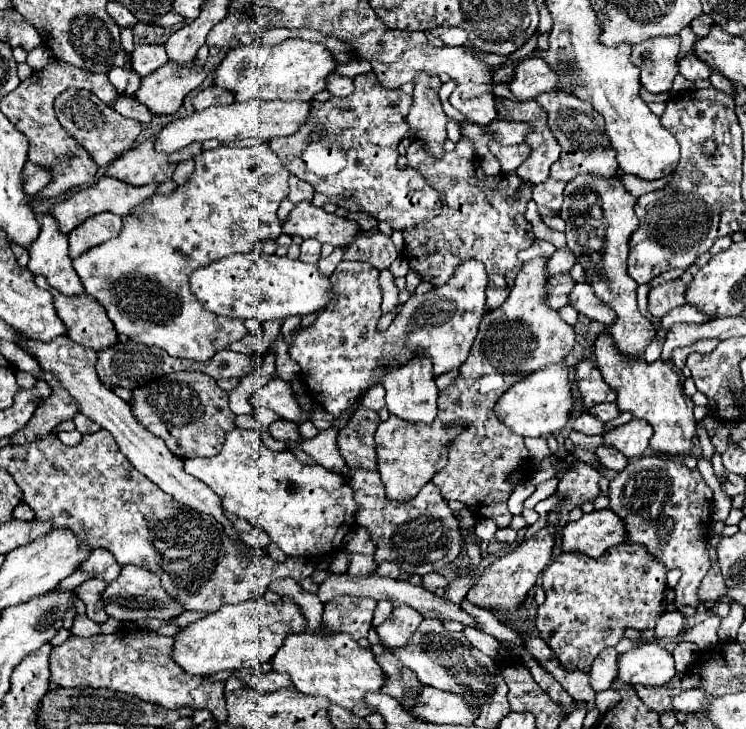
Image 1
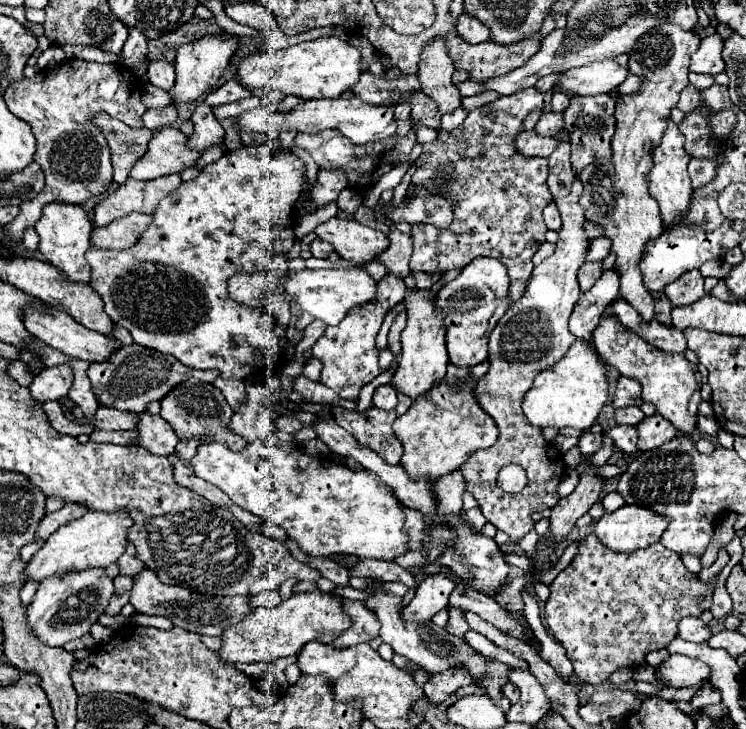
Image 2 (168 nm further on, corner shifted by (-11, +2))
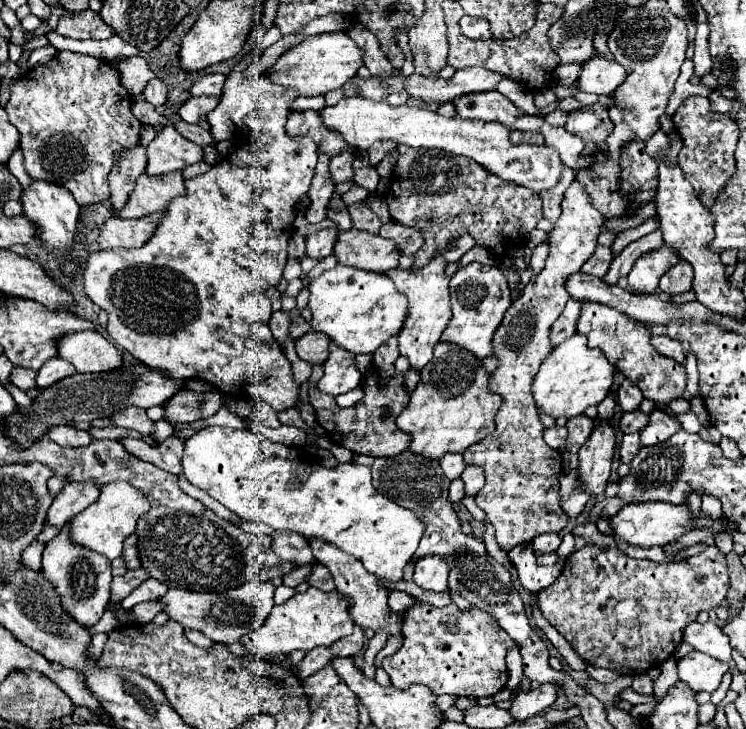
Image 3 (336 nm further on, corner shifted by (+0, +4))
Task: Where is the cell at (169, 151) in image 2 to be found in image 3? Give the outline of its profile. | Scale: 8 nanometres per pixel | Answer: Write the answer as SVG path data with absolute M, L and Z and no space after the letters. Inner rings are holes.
M165 125L157 137L147 145L147 169L149 175L163 175L169 171L181 171L187 165L199 163L203 149L185 137L181 137L171 125Z

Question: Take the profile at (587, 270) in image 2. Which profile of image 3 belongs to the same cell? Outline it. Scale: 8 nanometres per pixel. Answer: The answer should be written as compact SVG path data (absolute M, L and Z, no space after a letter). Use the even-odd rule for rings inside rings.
M597 247L595 253L583 263L581 267L581 273L587 273L587 275L595 275L595 277L603 277L609 269L613 261L613 255L611 255L611 249L609 247Z

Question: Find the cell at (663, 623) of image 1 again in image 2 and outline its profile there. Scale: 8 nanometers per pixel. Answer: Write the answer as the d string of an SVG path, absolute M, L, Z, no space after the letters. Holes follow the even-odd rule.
M686 617L686 619L682 619L678 629L680 629L678 637L682 637L684 641L708 643L708 639L712 637L712 631L710 631L708 623L704 623L700 617Z

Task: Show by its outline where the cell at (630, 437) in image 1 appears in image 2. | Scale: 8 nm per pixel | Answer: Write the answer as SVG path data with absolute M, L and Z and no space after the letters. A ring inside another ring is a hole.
M660 413L646 417L644 423L636 425L636 429L640 451L652 451L678 435L676 427L672 427L672 423L668 423L668 419L664 419Z

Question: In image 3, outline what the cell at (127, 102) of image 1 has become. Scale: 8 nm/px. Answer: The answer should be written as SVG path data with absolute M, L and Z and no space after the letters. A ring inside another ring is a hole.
M175 119L171 125L173 125L181 135L185 135L189 141L193 141L193 143L197 143L197 145L215 145L215 141L211 139L209 131L203 129L201 125L189 125L189 123L179 121L179 119Z

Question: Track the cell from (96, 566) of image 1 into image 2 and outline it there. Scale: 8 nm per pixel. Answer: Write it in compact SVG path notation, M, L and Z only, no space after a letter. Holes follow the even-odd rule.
M132 543L126 547L126 553L118 559L118 565L120 575L138 575L144 569L144 563L140 563L140 559L136 557L136 549Z

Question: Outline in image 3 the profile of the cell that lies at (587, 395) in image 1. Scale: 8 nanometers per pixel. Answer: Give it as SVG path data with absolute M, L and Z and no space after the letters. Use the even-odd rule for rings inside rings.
M623 381L617 389L617 403L623 411L633 411L639 407L639 403L643 401L641 389L637 389L637 385L633 385L633 381Z

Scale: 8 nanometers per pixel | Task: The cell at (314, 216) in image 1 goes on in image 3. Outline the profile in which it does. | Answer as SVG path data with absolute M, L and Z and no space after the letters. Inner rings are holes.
M359 229L339 231L333 255L341 265L375 273L385 273L399 265L399 253L393 241Z

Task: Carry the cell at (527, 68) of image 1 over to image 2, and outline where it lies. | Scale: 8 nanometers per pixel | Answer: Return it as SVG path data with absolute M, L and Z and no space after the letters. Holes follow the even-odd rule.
M604 59L564 71L558 83L566 93L598 95L598 93L612 93L624 83L626 77L628 77L626 67L618 65L616 59Z

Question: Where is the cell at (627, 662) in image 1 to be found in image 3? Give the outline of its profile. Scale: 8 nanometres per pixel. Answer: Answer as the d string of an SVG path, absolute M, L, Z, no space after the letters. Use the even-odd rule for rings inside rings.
M693 651L677 661L679 681L687 683L693 691L715 691L721 683L723 673L727 671L727 663L721 663L699 651Z

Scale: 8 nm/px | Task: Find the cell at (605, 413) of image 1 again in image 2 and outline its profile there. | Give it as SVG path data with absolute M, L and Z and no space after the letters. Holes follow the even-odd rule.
M622 407L622 409L616 409L614 419L618 425L636 427L636 423L640 423L644 419L644 413L640 411L640 407Z

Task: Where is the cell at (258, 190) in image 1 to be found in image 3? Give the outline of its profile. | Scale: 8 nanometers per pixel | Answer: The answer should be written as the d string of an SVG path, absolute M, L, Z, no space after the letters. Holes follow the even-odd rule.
M251 67L245 71L243 81L239 85L239 95L241 95L241 103L239 107L233 111L233 123L235 123L235 132L240 139L255 139L258 145L247 145L241 147L239 151L231 153L227 159L221 159L217 165L213 165L207 173L187 179L185 181L185 195L175 197L169 201L165 215L161 217L161 223L157 225L155 233L151 235L151 239L139 247L139 249L111 249L109 253L105 251L93 251L87 257L87 265L83 269L83 287L87 297L99 305L103 311L107 311L109 315L109 323L107 323L107 333L111 337L113 343L117 343L119 347L123 347L125 351L129 351L135 359L143 361L145 365L153 367L153 369L163 369L167 371L171 377L175 379L203 379L209 381L213 385L217 385L223 393L229 395L237 395L243 389L247 391L247 395L251 397L259 397L265 403L269 403L275 411L283 411L287 407L295 407L297 401L297 385L293 383L293 373L291 373L291 363L289 359L283 355L279 343L273 339L267 323L271 317L271 301L265 297L265 287L269 285L277 285L281 275L283 275L283 267L287 261L287 241L293 233L293 219L295 219L295 211L293 207L297 205L299 197L303 193L309 191L311 179L313 179L313 171L315 171L315 163L317 163L317 145L309 139L291 139L287 135L285 125L287 122L287 115L289 115L289 105L291 101L297 97L297 93L293 93L291 89L285 89L281 85L275 85L267 79L267 71L261 69L253 69Z

